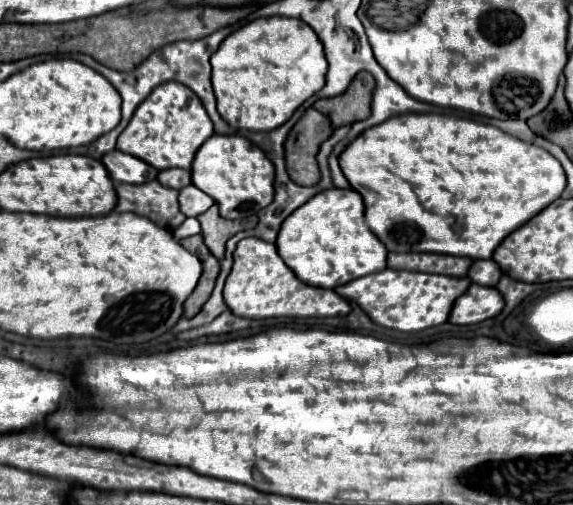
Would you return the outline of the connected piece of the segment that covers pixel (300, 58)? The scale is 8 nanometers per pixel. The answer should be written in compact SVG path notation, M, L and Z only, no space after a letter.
M262 17L230 33L210 59L218 113L234 129L272 131L324 87L326 57L322 43L300 19Z

